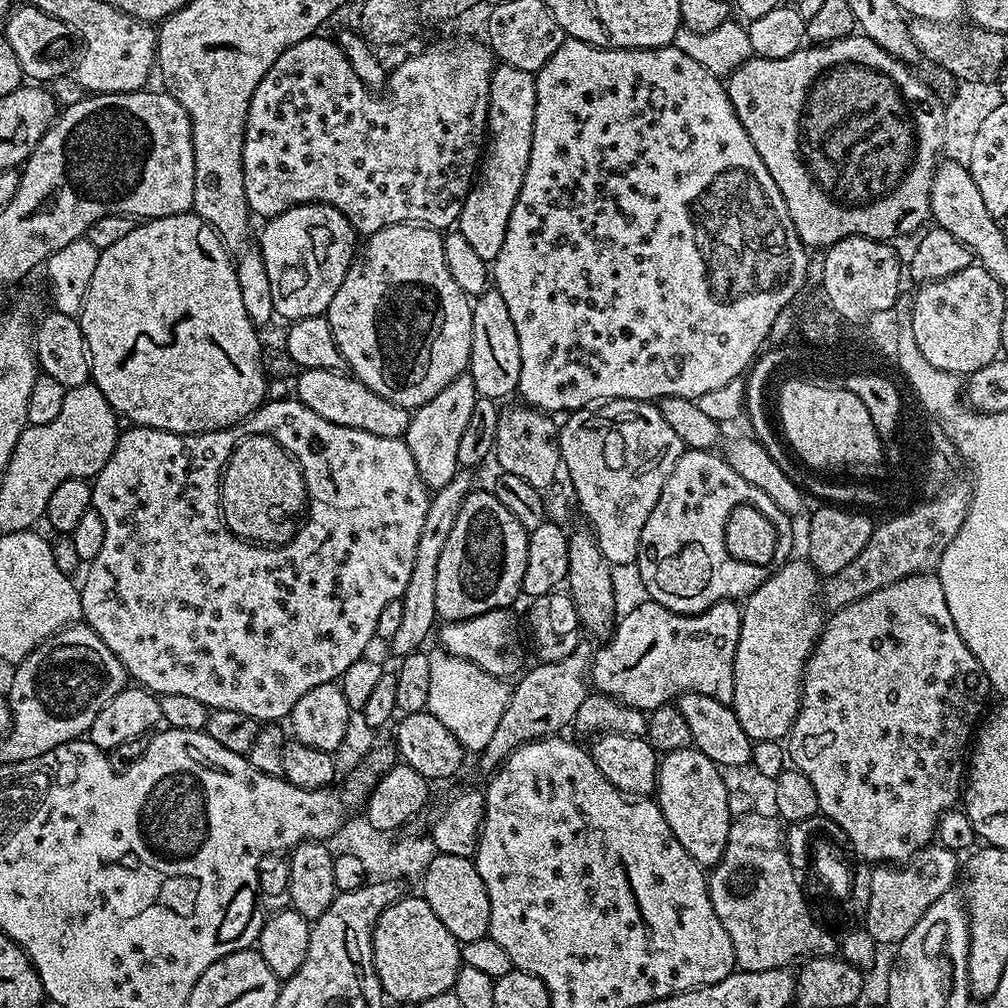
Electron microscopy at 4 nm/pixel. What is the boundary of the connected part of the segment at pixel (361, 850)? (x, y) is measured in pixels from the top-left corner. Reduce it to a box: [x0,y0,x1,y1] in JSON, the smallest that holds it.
[325,817,438,884]

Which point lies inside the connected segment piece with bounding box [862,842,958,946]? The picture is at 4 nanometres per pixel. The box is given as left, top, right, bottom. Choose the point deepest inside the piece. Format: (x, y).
(899, 895)

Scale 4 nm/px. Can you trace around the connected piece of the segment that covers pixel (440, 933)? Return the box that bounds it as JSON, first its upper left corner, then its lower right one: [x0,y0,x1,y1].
[372,895,461,1006]

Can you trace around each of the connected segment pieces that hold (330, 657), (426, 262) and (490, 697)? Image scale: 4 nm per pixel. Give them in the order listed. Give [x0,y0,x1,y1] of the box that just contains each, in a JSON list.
[[79,398,430,722],[326,224,472,410],[427,646,512,754]]

